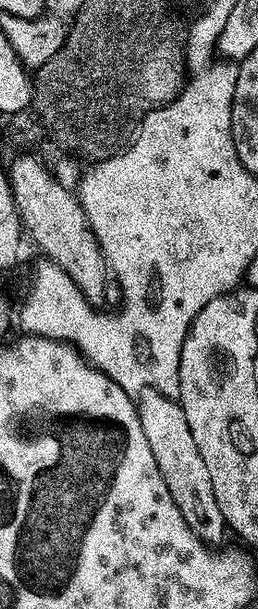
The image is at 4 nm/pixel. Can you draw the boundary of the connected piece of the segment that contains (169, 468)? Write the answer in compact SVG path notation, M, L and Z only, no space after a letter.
M144 388L138 393L138 411L146 442L150 442L150 454L154 454L154 462L158 462L158 470L174 498L174 506L178 506L178 514L182 514L186 526L194 530L202 543L209 546L223 545L226 525L222 510L218 510L218 498L214 498L210 473L206 471L206 462L202 462L202 454L198 454L198 446L194 446L194 434L190 434L190 422L186 422L186 414L173 397L162 394L156 388Z

